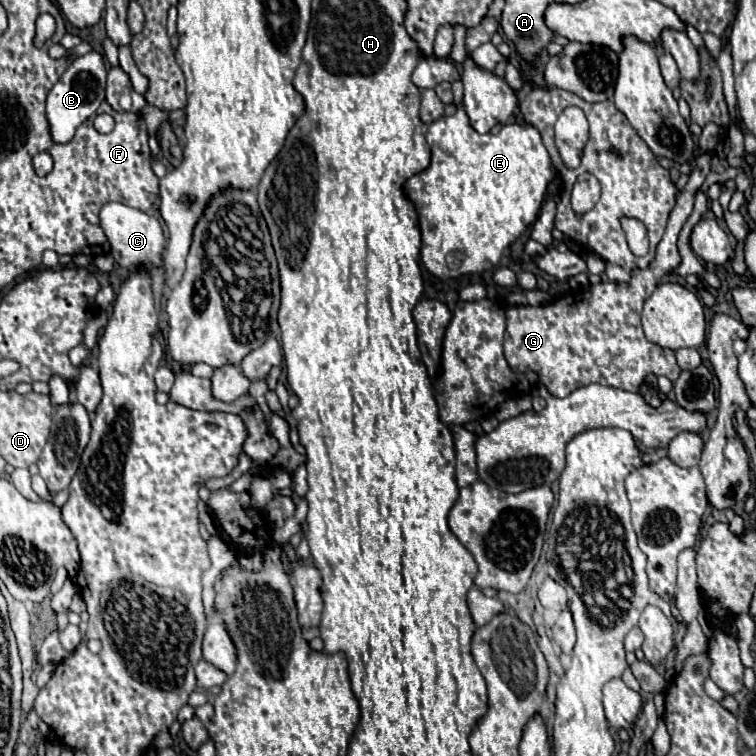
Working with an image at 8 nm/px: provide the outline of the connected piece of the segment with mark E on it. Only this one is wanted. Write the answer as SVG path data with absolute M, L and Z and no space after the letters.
M457 105L457 111L451 117L441 117L429 125L425 138L433 153L431 165L405 183L405 191L415 203L419 215L423 265L439 279L493 271L503 249L521 237L533 219L537 219L547 195L547 185L555 177L555 169L543 145L541 133L531 123L509 123L503 125L497 135L481 135L469 125L463 105Z

